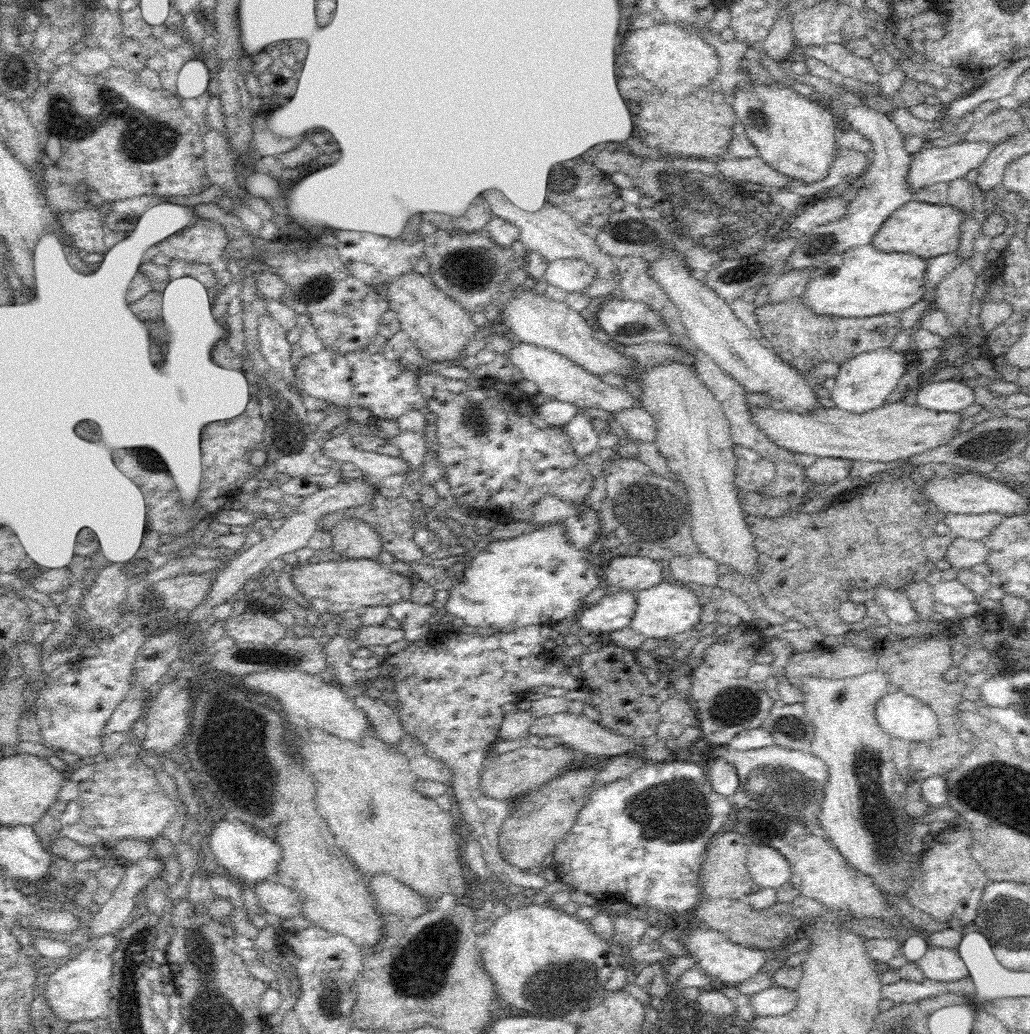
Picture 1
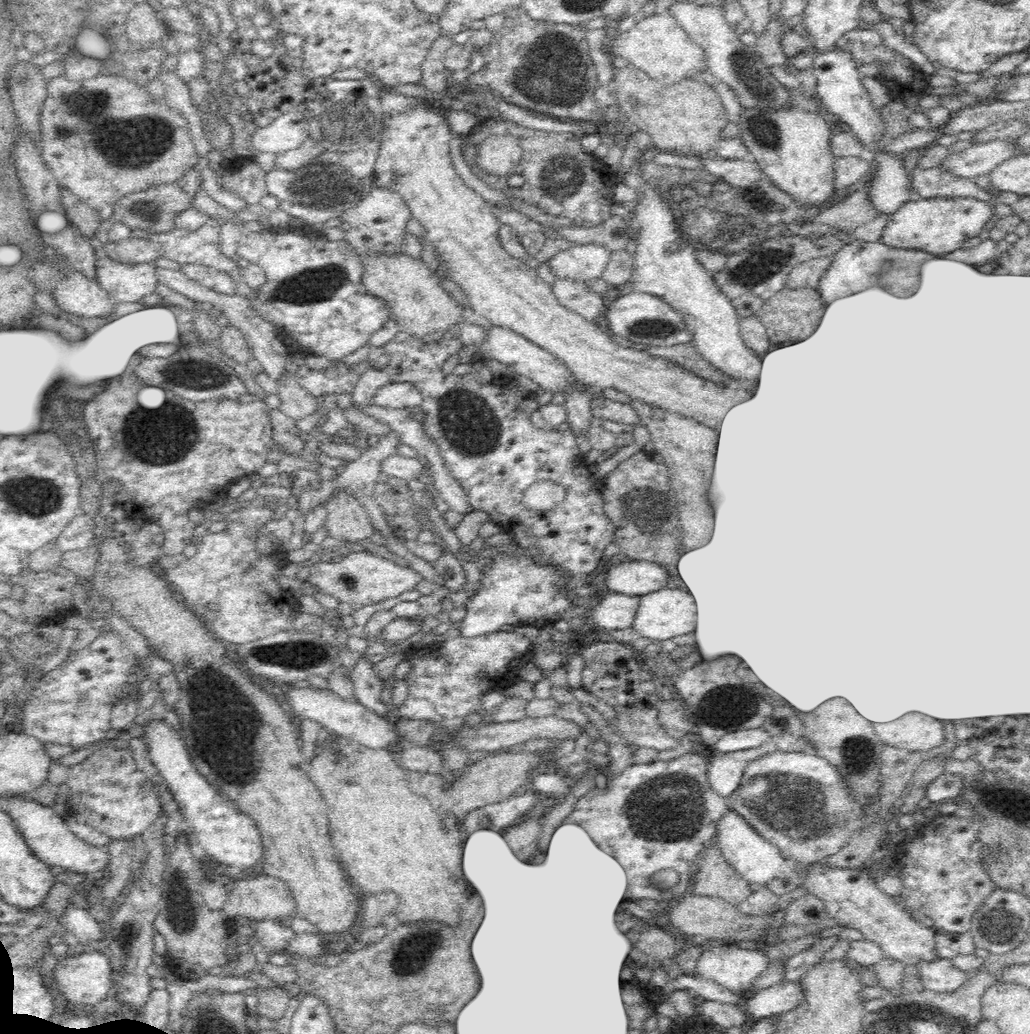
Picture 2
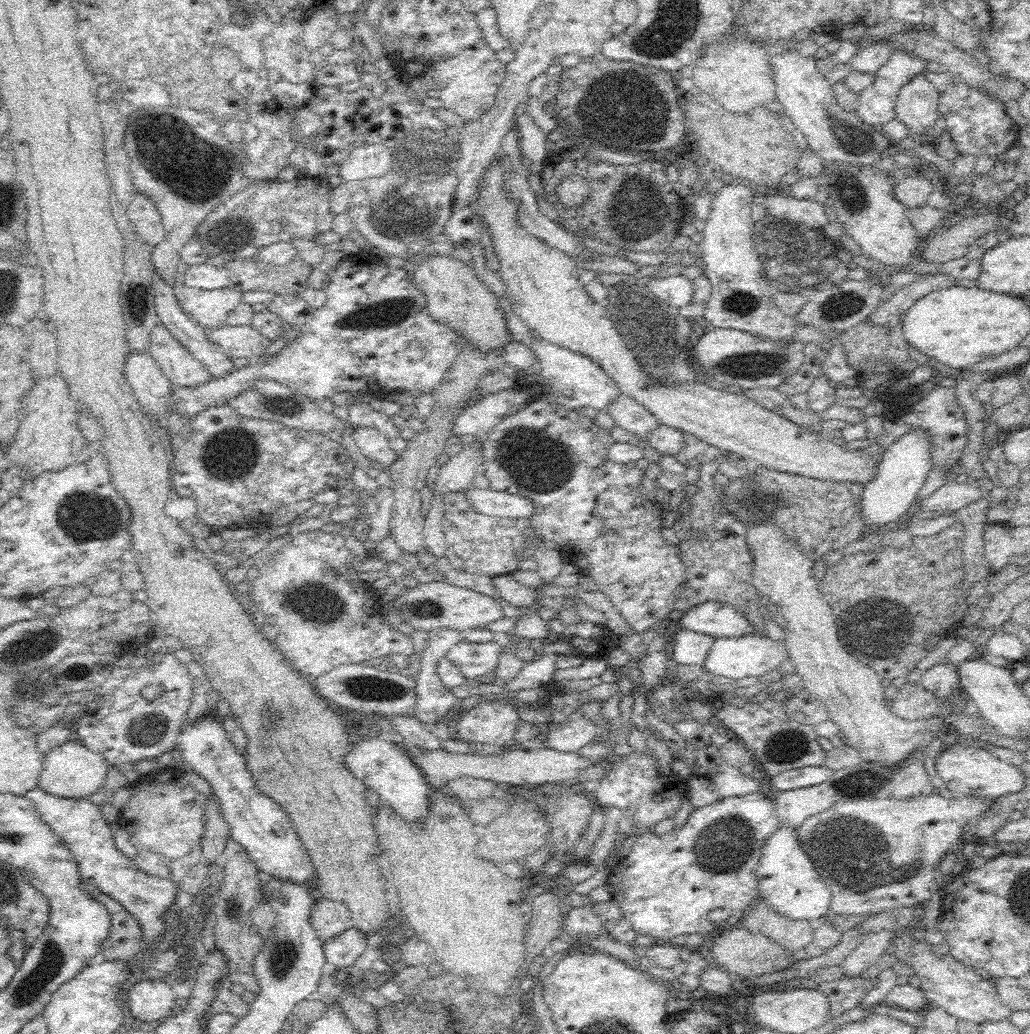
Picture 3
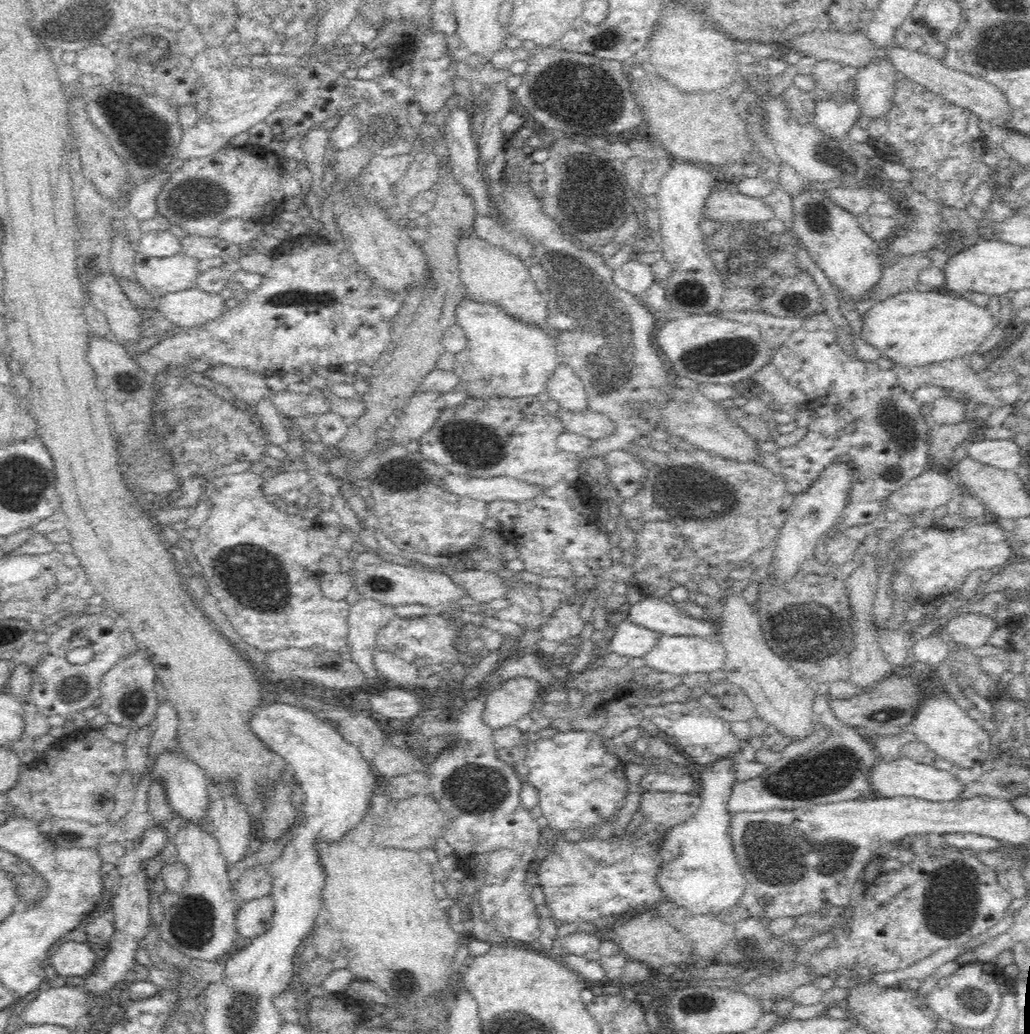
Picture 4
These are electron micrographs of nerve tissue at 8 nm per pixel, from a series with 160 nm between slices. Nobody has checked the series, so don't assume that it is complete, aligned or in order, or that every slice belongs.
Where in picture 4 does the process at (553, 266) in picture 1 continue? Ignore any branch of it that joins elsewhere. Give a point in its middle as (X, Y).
(635, 277)

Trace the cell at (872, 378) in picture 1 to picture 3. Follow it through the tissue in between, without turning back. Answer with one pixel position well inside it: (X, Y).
(886, 498)

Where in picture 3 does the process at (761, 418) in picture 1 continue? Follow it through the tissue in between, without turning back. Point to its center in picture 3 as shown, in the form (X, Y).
(543, 286)

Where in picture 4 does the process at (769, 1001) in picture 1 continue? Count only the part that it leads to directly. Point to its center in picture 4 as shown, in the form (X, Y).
(819, 1033)

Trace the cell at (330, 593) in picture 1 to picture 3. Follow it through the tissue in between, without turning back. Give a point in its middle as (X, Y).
(429, 606)

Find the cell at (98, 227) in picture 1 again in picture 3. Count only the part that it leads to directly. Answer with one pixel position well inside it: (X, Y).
(143, 212)

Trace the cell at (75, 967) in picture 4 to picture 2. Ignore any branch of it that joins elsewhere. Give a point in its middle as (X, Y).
(86, 979)

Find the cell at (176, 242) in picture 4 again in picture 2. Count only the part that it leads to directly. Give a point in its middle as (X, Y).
(131, 251)

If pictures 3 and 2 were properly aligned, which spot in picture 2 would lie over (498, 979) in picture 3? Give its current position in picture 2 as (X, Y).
(449, 951)

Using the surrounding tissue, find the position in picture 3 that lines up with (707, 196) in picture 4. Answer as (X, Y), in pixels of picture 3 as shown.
(756, 205)

